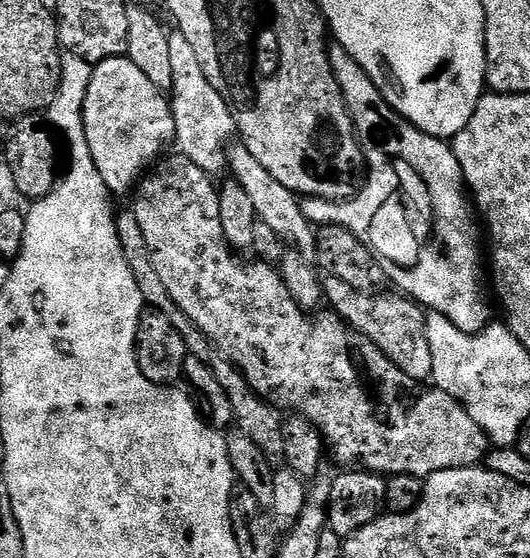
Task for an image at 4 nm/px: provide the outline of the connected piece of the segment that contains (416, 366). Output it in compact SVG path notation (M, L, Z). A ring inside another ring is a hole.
M332 276L323 280L323 288L326 303L335 307L334 315L340 316L358 335L360 332L364 341L376 344L409 378L420 382L431 380L433 350L427 337L427 318L420 305L402 294L370 296L362 287Z

